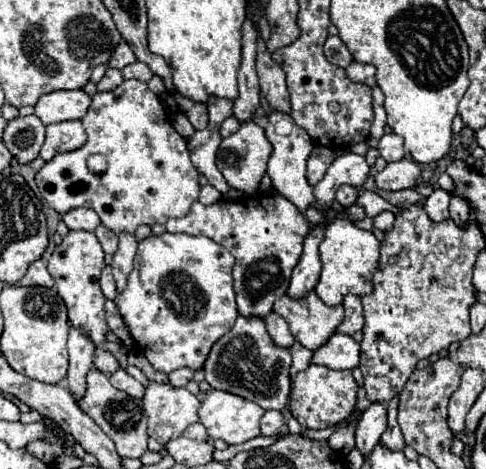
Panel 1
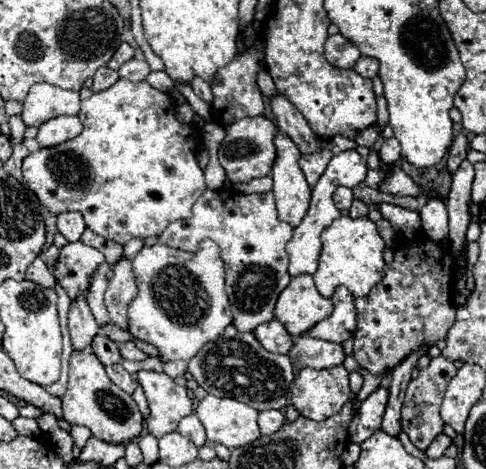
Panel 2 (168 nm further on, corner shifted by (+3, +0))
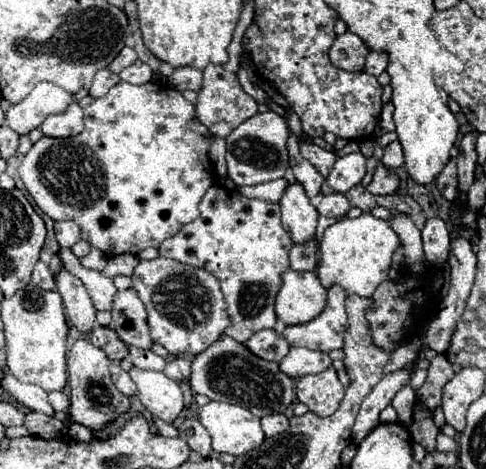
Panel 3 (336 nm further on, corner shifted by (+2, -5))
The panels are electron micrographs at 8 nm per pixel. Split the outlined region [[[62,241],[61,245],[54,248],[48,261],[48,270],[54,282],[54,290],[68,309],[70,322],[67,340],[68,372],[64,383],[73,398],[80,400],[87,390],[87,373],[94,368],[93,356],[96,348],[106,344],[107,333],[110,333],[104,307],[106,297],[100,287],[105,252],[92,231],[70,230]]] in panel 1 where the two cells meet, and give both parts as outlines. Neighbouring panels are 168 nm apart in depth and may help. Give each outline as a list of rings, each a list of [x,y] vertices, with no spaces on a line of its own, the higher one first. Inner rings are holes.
[[[70,230],[62,239],[61,245],[55,246],[55,251],[48,261],[48,270],[54,282],[54,290],[65,302],[68,309],[70,327],[82,330],[96,348],[106,344],[109,327],[106,321],[105,303],[100,287],[100,276],[105,267],[105,252],[95,236],[95,232]]]
[[[70,327],[67,348],[68,372],[64,383],[73,398],[80,400],[87,390],[87,373],[94,368],[93,356],[96,347],[94,342],[82,333],[82,330]]]

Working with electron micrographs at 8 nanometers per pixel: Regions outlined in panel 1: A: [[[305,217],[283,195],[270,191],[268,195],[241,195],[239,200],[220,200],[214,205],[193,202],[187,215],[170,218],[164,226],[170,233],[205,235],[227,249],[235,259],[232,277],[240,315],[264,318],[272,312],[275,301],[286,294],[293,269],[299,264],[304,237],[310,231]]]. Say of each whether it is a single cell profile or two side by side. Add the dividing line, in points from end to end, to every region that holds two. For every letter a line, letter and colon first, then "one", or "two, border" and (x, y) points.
A: one

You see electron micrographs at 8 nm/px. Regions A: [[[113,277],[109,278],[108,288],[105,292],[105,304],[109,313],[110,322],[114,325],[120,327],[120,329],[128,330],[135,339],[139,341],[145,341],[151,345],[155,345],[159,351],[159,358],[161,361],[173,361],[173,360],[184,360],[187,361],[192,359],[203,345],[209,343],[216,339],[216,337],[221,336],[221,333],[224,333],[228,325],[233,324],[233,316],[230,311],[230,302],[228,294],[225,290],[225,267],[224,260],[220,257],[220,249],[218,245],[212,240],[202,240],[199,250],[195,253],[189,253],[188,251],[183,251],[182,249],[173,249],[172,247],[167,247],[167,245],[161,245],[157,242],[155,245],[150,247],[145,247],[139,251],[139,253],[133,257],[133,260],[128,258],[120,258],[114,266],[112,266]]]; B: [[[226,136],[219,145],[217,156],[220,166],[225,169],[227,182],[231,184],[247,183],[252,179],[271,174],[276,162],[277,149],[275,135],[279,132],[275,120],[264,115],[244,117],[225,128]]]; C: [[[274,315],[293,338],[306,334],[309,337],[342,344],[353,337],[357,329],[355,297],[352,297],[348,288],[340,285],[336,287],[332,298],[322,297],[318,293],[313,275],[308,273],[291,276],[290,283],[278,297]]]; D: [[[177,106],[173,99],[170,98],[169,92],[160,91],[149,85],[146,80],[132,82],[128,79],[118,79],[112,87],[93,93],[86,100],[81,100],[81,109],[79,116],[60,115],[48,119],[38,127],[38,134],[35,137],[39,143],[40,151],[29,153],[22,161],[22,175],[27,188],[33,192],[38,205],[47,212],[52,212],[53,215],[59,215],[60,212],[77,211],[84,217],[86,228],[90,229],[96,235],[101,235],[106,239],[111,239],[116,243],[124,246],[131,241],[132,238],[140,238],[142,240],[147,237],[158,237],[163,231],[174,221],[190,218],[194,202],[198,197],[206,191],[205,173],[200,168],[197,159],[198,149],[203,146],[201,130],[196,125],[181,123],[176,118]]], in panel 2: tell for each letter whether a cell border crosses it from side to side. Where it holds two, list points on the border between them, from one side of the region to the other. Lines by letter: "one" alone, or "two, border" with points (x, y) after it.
A: two, border (131, 260), (137, 293), (127, 307), (127, 329)
B: one
C: two, border (331, 298), (331, 311), (304, 333)
D: two, border (79, 116), (82, 128), (77, 135), (63, 142), (41, 148)

